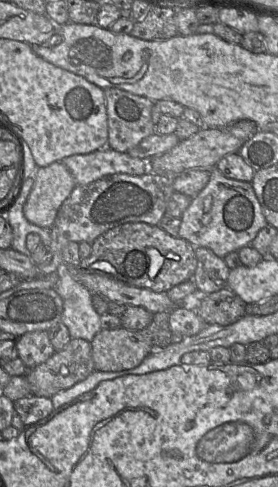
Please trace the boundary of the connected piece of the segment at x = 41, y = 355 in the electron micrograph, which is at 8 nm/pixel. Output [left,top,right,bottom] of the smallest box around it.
[16,331,55,369]

